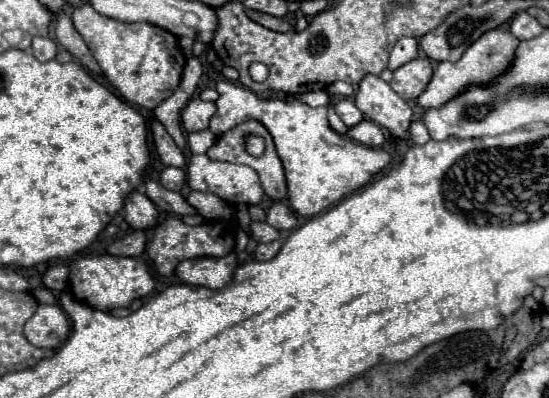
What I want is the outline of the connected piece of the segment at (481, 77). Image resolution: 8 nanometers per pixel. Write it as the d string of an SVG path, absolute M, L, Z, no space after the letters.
M493 29L493 31L487 31L483 33L483 37L479 37L465 53L459 61L455 63L449 63L449 61L443 61L437 65L435 73L433 73L433 79L431 83L427 85L427 89L423 91L423 95L417 99L419 107L423 109L429 109L429 107L441 107L443 103L447 103L449 99L453 99L455 95L459 95L467 85L473 85L473 83L489 83L493 77L505 73L505 69L509 67L511 59L513 59L513 53L515 53L515 47L519 45L519 39L515 39L509 31L501 31L501 29Z

